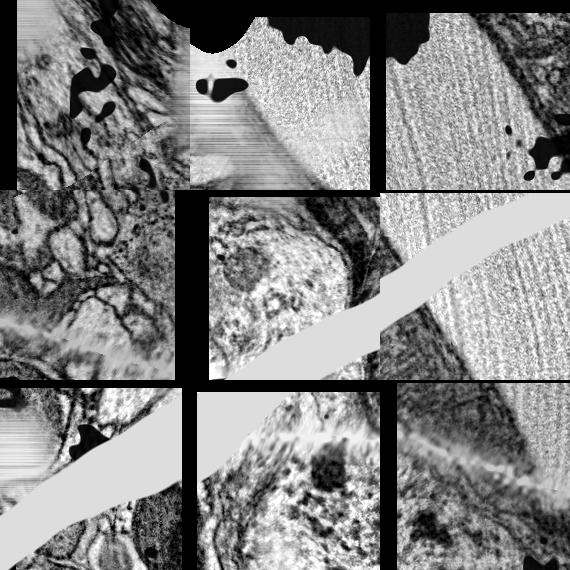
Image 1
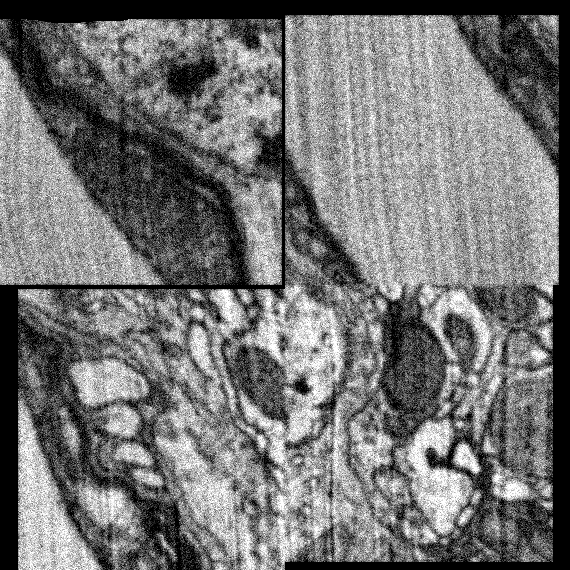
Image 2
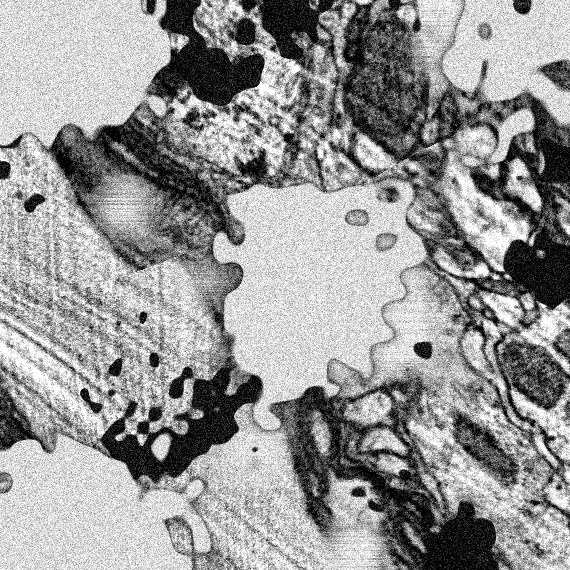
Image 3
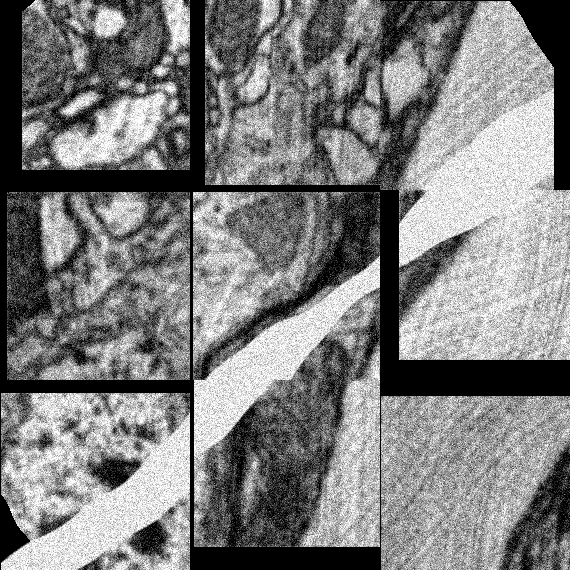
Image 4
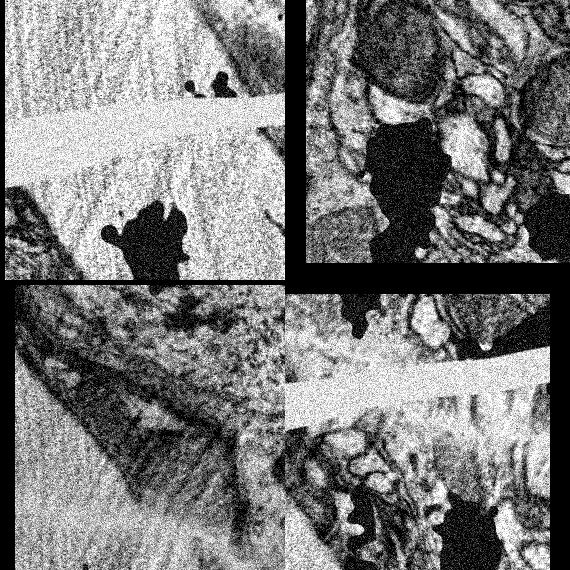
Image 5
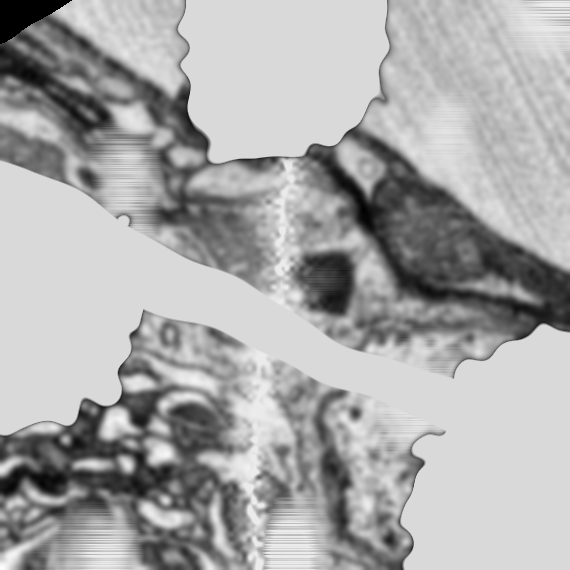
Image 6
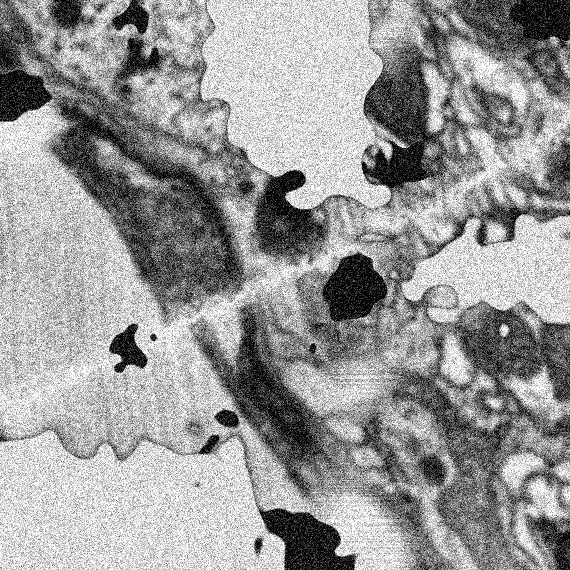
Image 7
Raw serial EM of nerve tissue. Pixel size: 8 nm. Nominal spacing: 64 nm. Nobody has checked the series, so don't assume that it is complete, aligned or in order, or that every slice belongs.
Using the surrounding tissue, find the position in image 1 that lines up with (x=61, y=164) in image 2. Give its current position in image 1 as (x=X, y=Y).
(x=541, y=451)

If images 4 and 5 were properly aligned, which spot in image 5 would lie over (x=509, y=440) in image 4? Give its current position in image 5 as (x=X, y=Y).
(x=45, y=91)

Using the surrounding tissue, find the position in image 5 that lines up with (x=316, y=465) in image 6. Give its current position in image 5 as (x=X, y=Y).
(x=313, y=62)

